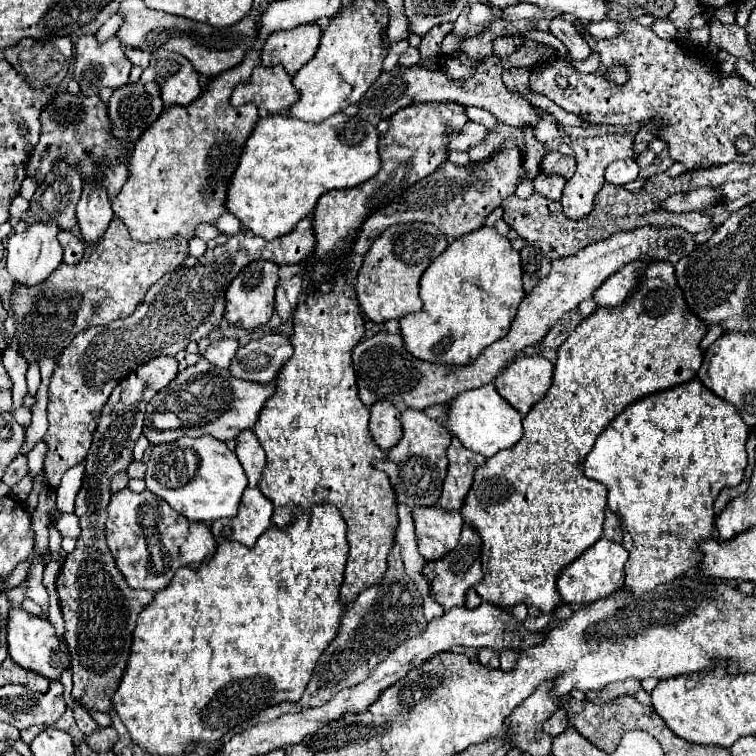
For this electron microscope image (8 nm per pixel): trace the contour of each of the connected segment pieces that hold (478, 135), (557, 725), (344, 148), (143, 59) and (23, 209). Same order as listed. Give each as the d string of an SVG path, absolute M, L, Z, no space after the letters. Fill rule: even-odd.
M467 123L463 131L459 133L453 133L453 139L449 141L449 149L455 149L455 151L467 151L469 147L475 147L475 145L481 145L487 137L487 129L479 123Z
M563 707L557 709L557 713L543 723L543 731L551 737L563 733L567 727L569 727L569 721L567 721L567 713L563 713Z
M337 113L321 123L305 123L287 115L259 119L243 153L239 167L227 187L225 209L255 235L273 241L289 233L299 219L311 215L317 199L333 189L355 187L379 171L379 133L359 117Z
M127 49L127 57L131 59L133 65L139 65L139 67L147 67L149 65L149 51L141 51L141 49Z
M17 195L11 203L11 217L17 217L17 219L25 219L27 217L27 209L29 209L29 201L23 199L21 195Z

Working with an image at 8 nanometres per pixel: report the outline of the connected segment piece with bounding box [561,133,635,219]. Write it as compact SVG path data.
M605 133L601 137L591 137L591 139L565 139L568 145L573 149L575 153L575 159L577 159L577 171L575 175L565 183L565 189L563 189L563 197L561 197L561 205L563 205L563 213L571 219L579 219L579 217L585 217L587 213L591 213L593 209L593 199L595 199L595 193L603 187L603 173L607 169L607 165L611 161L617 161L617 159L633 159L635 157L635 151L633 151L633 135L631 133Z

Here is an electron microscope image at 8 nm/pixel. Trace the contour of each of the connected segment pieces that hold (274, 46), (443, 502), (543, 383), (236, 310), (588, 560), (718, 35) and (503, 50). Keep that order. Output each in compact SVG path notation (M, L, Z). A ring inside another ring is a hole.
M317 23L299 25L287 31L275 31L267 37L261 61L267 67L283 65L287 73L295 75L307 61L313 59L321 39L321 27Z
M453 437L451 441L447 449L447 457L449 457L449 471L443 483L439 505L445 511L459 511L463 507L467 491L471 489L475 469L485 465L487 459L483 455L471 453L469 449L463 449L457 437Z
M543 355L519 357L495 379L497 393L515 407L521 415L527 415L529 409L547 393L551 387L553 363Z
M251 261L241 269L241 273L231 281L227 293L225 293L225 319L243 329L255 329L259 325L265 325L273 315L275 305L275 287L279 281L279 265L273 261Z
M601 537L593 547L589 547L581 557L577 557L563 573L557 577L557 591L561 595L563 603L577 603L577 605L589 605L597 599L609 597L611 593L623 589L625 581L625 561L627 561L627 551L623 545L613 543L605 537Z
M713 19L709 23L709 27L711 27L711 45L715 45L717 49L727 49L733 57L753 63L755 53L749 47L747 31L743 27L739 27L737 23L735 25L723 25L717 19Z
M512 35L499 37L493 44L493 53L499 57L508 56L514 53L517 49L517 45Z

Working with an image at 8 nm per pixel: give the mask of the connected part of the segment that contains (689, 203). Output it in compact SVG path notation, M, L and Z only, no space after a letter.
M695 189L687 193L675 193L661 201L659 209L667 213L689 213L689 211L703 211L715 205L715 197L723 197L719 189Z

